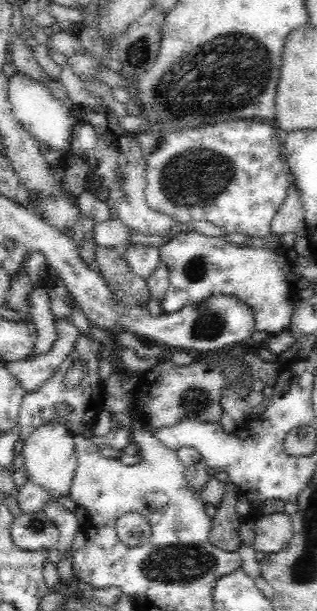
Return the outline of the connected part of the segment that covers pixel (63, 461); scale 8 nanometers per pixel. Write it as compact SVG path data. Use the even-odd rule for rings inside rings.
M47 423L41 429L37 429L35 435L31 435L23 445L25 455L25 469L29 473L29 481L45 489L53 499L59 499L63 495L69 495L69 489L73 485L79 459L77 459L77 447L75 447L75 435L57 423Z

